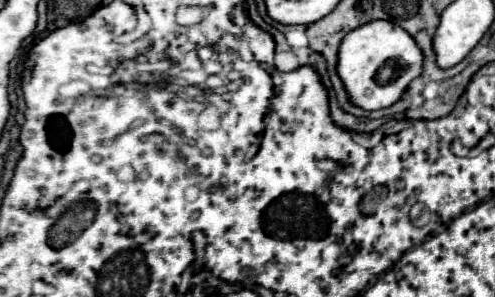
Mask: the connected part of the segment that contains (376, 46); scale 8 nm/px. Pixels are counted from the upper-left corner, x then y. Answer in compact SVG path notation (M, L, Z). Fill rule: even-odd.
M371 21L353 29L341 41L337 55L337 75L349 95L349 101L365 111L377 111L391 107L401 99L407 85L421 75L423 57L421 49L409 33L389 21Z

